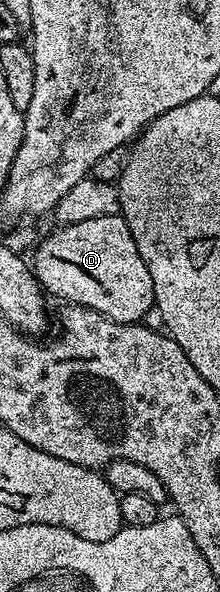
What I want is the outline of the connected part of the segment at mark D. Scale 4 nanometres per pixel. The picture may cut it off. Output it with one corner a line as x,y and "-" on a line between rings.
122,215
92,217
89,221
77,221
56,228
52,235
44,234
40,238
33,251
35,280
48,296
56,295
67,305
88,307
118,323
137,323
146,320
147,314
152,314
155,305
153,277
149,277
149,269
145,261
141,261
137,241
133,241
133,233
129,233
129,225

